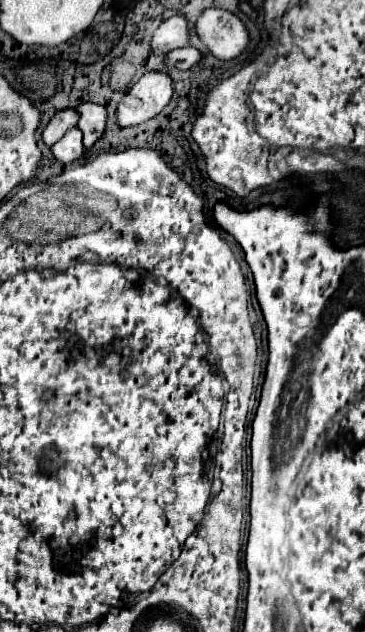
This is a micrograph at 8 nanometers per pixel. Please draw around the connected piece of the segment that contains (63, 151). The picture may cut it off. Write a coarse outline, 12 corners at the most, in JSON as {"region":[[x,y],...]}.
{"region":[[70,128],[50,146],[56,160],[70,164],[84,154],[82,132]]}

